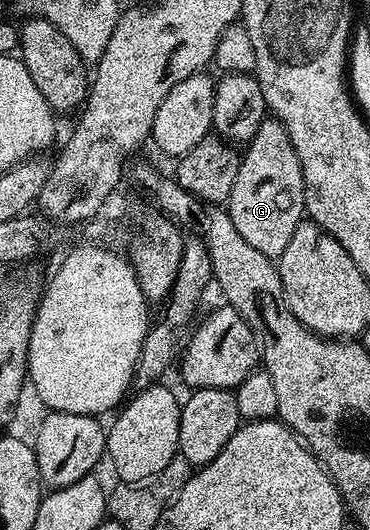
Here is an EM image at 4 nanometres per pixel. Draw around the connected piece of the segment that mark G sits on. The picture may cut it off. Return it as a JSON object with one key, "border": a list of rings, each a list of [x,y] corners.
{"border":[[[274,119],[263,120],[244,149],[247,150],[242,150],[237,179],[233,179],[233,191],[227,196],[225,208],[233,219],[233,227],[237,227],[245,243],[249,243],[256,251],[261,251],[261,255],[278,259],[289,244],[289,239],[293,239],[293,231],[297,231],[300,221],[305,217],[303,168],[289,139],[289,131],[285,131],[281,122]]]}

